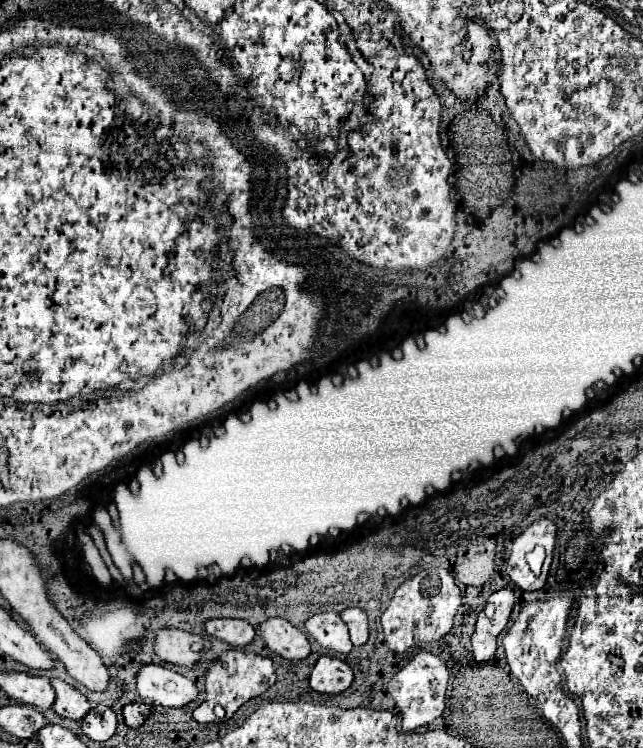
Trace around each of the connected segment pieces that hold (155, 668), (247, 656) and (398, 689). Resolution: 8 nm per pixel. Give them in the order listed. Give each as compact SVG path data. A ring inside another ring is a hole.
M143 664L135 680L139 696L151 704L179 708L197 698L197 688L189 678L161 664Z
M227 650L215 662L211 662L209 670L205 672L205 702L201 702L193 710L193 718L201 724L229 720L241 704L263 694L273 682L275 682L275 668L271 658L259 656L253 652L243 652L243 650ZM215 706L221 706L225 710L225 718L215 716L213 712Z
M417 652L409 664L393 674L387 684L387 692L393 696L397 708L401 710L401 726L405 732L413 732L419 726L431 724L445 710L445 690L447 690L447 668L445 662L431 652Z

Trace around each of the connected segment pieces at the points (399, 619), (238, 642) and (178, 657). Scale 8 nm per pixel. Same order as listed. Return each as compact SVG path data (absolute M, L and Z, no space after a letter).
M429 568L419 572L417 576L411 576L395 590L389 608L381 616L387 646L393 652L401 654L411 646L443 638L453 626L453 616L457 614L459 606L461 606L461 592L455 584L451 570Z
M209 618L203 622L203 632L235 648L247 646L255 638L255 628L239 618Z
M159 628L153 642L153 650L163 662L179 666L197 664L205 648L209 648L207 638L179 628Z

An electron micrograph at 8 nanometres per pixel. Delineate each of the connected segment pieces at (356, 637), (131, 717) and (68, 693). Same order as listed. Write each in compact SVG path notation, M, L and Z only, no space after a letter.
M347 608L341 612L341 618L347 622L349 626L349 634L351 634L351 642L355 646L361 646L367 642L369 638L369 624L367 624L367 614L361 608Z
M133 702L133 704L127 704L123 706L123 716L125 716L125 724L131 726L131 728L137 728L145 722L145 718L149 716L149 710L151 706L145 704L145 702Z
M51 678L51 686L55 688L55 694L57 694L51 708L59 716L79 720L91 708L89 702L87 702L87 698L81 692L77 692L73 686L69 686L67 682L63 682L59 678Z

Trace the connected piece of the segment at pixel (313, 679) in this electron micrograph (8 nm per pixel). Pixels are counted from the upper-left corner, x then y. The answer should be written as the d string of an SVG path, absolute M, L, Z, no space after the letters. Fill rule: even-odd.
M327 654L319 656L309 674L311 688L323 694L339 694L347 690L351 682L353 682L353 670L345 662L331 658Z

